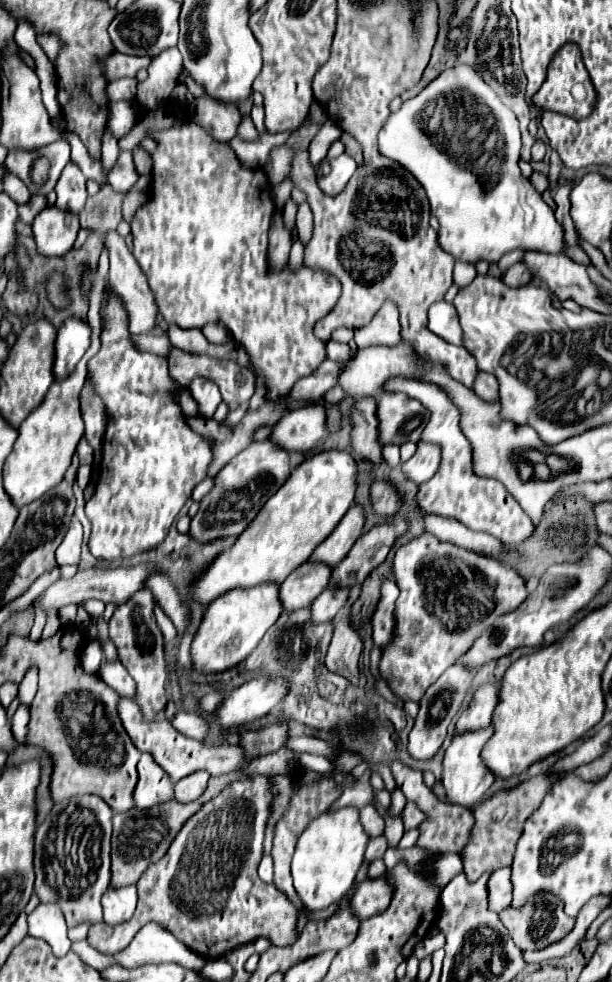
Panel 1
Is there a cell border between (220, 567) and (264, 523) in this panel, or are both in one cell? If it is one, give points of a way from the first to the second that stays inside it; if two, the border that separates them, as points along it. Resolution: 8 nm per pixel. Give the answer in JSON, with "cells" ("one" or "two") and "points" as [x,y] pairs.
{"cells":"one","points":[[242,548]]}

